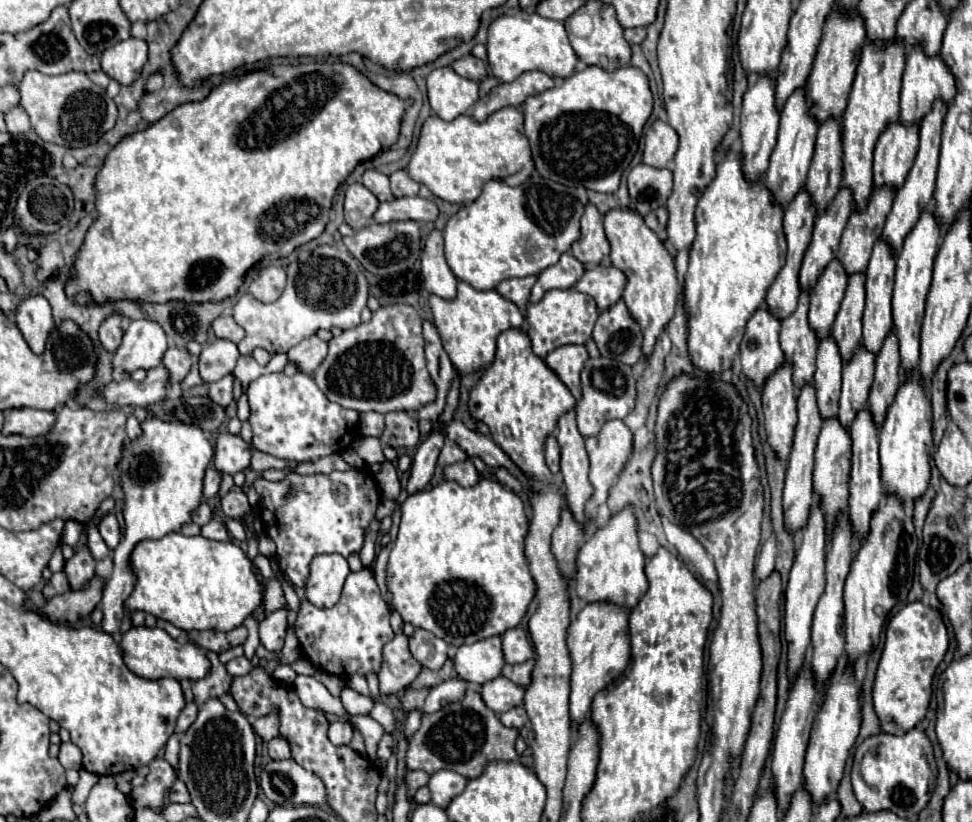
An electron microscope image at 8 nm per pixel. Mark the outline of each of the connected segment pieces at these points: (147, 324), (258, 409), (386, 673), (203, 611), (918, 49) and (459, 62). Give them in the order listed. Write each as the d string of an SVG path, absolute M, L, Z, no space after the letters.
M134 319L114 353L114 367L122 367L126 373L136 369L148 371L162 363L166 349L166 333L158 327L158 323L150 319Z
M282 373L262 375L250 383L248 401L252 445L272 457L318 461L320 457L348 449L358 433L360 415L340 407L338 403L330 403L326 395L316 387L314 379L304 373L296 373L292 377Z
M404 633L396 635L390 643L386 643L382 651L382 667L378 671L380 695L404 691L418 677L420 669L422 665L412 657L408 649L408 637Z
M182 533L144 539L132 553L132 569L138 583L126 599L126 609L152 613L184 631L232 631L264 601L264 583L258 579L254 563L232 541L210 541L202 535L186 537Z
M918 43L908 49L906 53L906 69L902 77L902 91L900 91L900 119L902 123L916 123L922 121L922 117L930 111L934 99L942 99L944 103L950 103L952 97L956 95L956 85L954 85L954 75L946 67L940 55L926 55L924 45Z
M474 55L456 59L456 61L452 63L452 69L454 69L458 75L462 75L462 77L466 77L466 79L474 79L474 81L476 81L476 79L482 79L482 77L486 75L484 63L482 63L480 59L476 59Z

